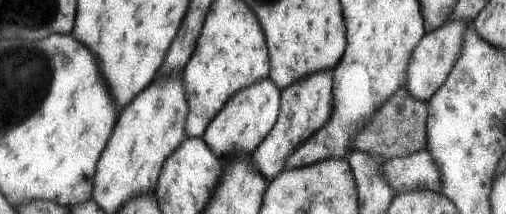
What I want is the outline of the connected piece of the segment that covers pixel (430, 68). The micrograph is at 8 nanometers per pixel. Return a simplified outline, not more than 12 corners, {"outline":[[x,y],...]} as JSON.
{"outline":[[466,20],[422,36],[404,87],[426,103],[462,52]]}

